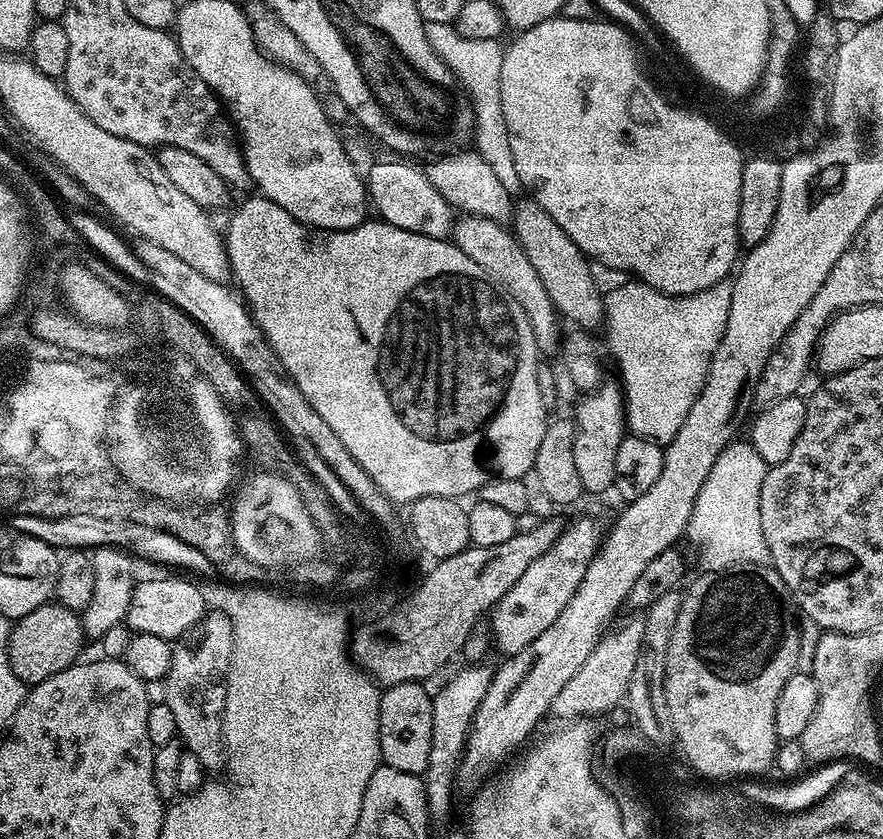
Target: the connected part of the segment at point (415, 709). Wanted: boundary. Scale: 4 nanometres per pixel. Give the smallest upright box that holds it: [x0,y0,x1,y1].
[380,683,432,776]

